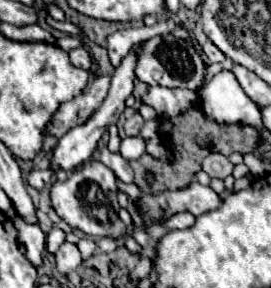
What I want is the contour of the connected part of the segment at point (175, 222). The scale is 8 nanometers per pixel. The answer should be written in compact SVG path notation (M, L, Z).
M179 212L179 214L173 214L167 220L161 220L159 224L165 226L165 228L169 228L169 230L175 230L175 228L189 228L189 226L193 226L193 222L195 222L195 216L193 214Z

